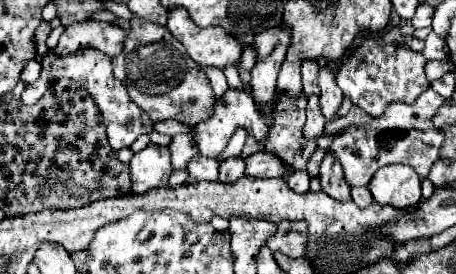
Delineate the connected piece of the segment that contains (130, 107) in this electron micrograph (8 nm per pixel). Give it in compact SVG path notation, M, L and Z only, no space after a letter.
M53 49L47 51L47 55L41 61L43 69L41 75L35 83L27 85L21 101L25 105L33 105L37 103L43 93L47 91L47 87L51 87L55 81L59 79L71 79L75 83L79 83L83 89L87 89L87 93L91 93L93 101L97 103L99 111L103 113L103 123L107 127L107 137L109 137L109 145L119 151L123 147L129 147L139 135L143 133L151 133L153 131L153 121L147 117L147 113L143 109L139 109L139 105L135 105L127 93L127 87L121 85L121 81L117 77L113 77L113 69L111 69L111 59L95 49L79 49L75 53L69 55L57 55Z

